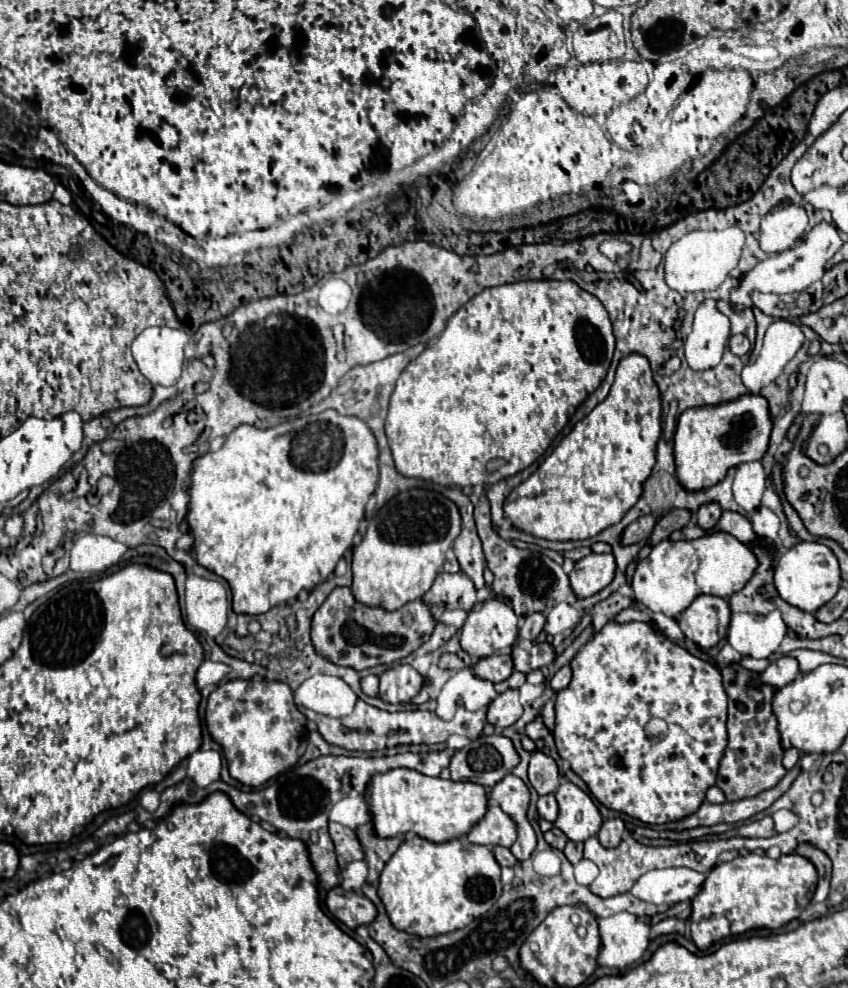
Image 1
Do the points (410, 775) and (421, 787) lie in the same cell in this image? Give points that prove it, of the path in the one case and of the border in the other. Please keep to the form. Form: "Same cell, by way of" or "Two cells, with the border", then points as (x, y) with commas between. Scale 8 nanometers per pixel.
Same cell, by way of (419, 788)

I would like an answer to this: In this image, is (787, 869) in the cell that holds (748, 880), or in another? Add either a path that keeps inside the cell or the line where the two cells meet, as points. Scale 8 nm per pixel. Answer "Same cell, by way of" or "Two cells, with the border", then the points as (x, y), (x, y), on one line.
Same cell, by way of (786, 871)

